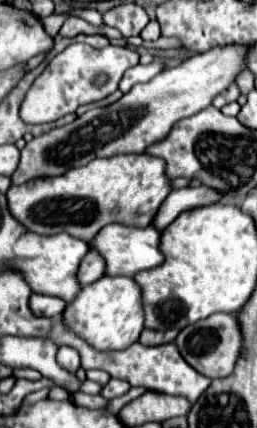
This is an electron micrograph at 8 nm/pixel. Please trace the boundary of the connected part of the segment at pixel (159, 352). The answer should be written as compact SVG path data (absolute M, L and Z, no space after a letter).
M56 318L50 332L48 332L50 340L60 340L58 344L68 344L72 348L76 348L80 352L82 358L82 368L90 370L90 368L100 368L104 372L108 372L112 378L120 378L126 380L130 386L144 386L146 390L154 390L154 392L164 392L164 394L172 394L172 396L186 396L190 402L198 400L198 396L210 386L210 378L198 374L178 352L178 348L174 344L160 344L160 346L142 346L140 342L132 344L126 350L116 350L116 352L102 352L92 348L86 340L82 340L78 334L74 334L64 318Z

